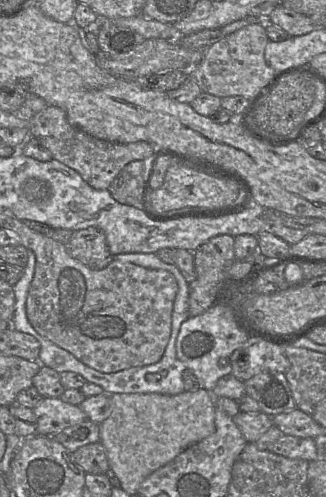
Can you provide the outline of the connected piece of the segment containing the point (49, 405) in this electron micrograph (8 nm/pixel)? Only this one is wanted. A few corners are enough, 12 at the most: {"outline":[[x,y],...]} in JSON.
{"outline":[[43,398],[36,433],[53,437],[87,419],[80,406]]}

